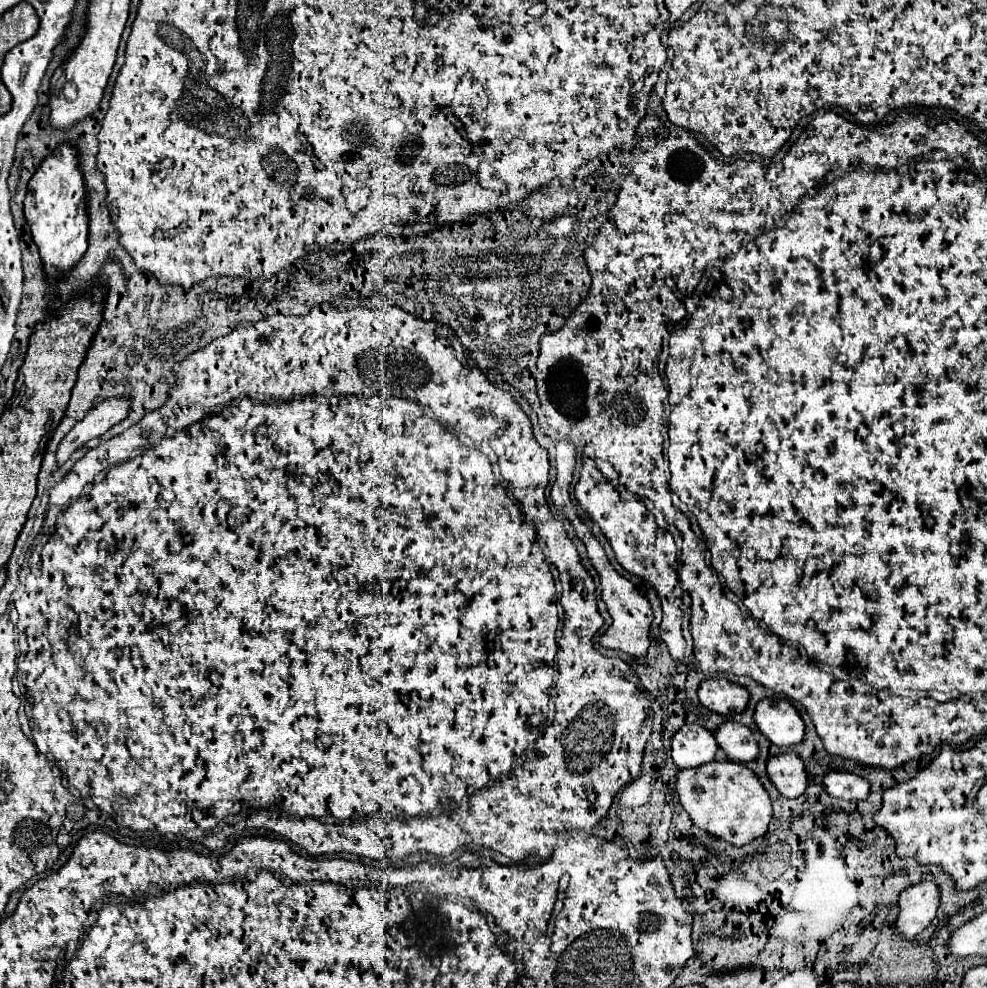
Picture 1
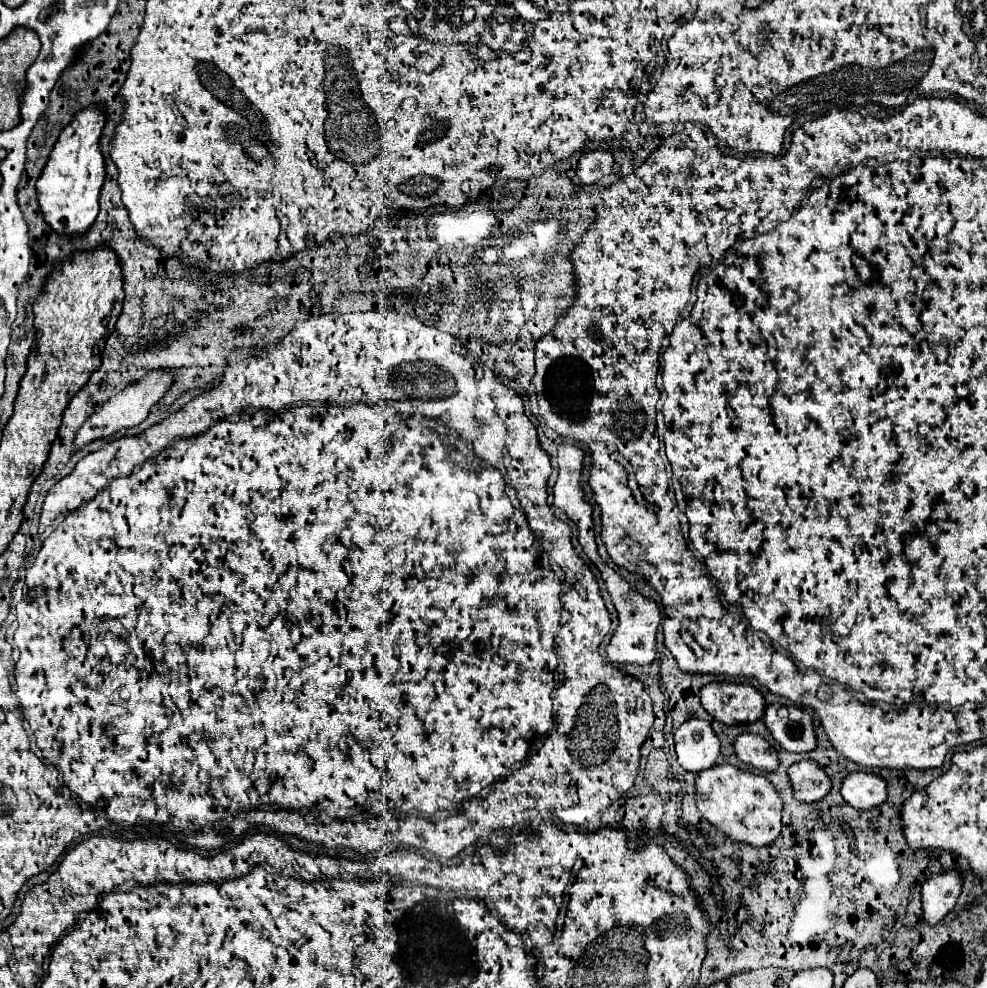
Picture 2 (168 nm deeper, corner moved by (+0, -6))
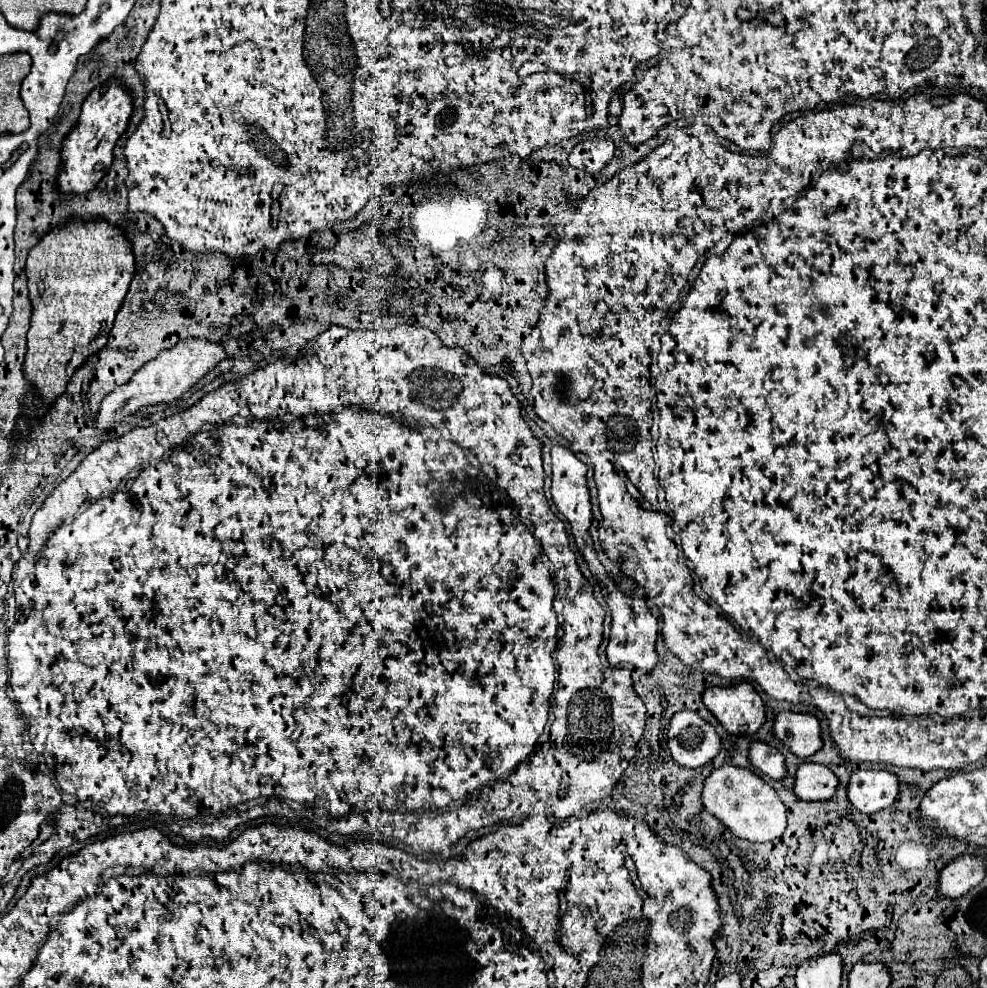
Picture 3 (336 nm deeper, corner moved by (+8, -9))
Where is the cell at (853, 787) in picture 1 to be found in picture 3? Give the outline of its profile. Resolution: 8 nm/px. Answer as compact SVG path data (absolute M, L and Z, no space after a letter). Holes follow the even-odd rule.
M857 770L847 786L849 802L863 814L891 806L899 792L899 780L887 770Z

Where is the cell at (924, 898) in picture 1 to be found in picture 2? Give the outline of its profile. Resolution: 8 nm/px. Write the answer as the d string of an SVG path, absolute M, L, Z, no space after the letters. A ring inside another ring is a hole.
M951 867L943 873L931 875L921 887L923 915L929 925L937 925L957 903L961 895L963 877L957 867Z

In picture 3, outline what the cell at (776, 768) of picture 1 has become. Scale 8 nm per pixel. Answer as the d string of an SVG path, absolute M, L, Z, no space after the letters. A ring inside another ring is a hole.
M805 762L795 774L795 796L801 800L829 800L835 794L837 776L823 764Z

